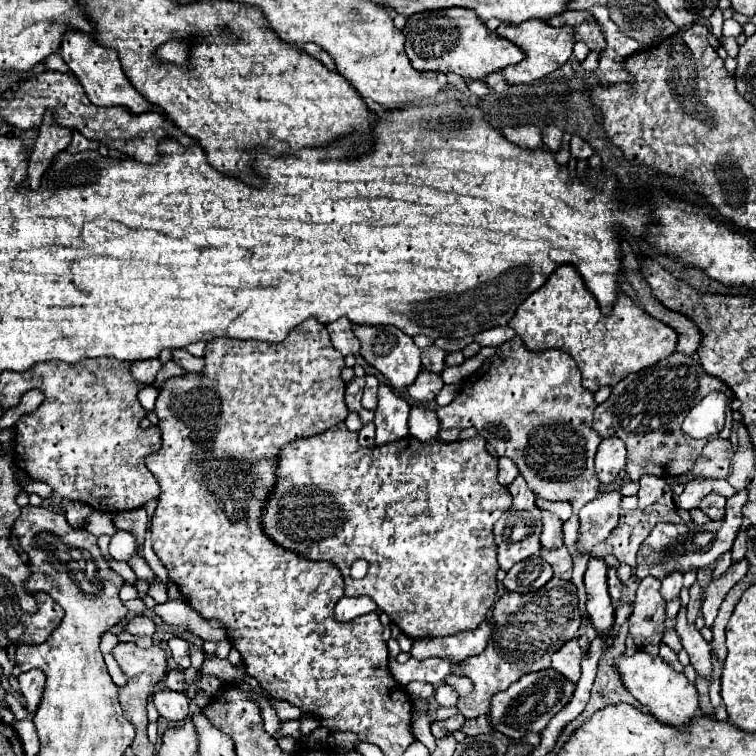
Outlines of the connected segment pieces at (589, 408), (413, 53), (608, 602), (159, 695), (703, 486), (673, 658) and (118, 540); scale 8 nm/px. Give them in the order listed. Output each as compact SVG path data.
M519 336L505 342L499 352L507 355L506 358L492 357L491 366L471 374L449 406L437 408L441 428L473 426L487 444L495 448L497 456L507 456L517 464L521 476L537 496L547 500L569 500L573 504L573 512L579 512L581 506L599 496L599 478L593 468L593 458L601 436L591 428L597 402L593 394L583 388L581 372L567 352L551 348L545 352L531 352L523 346Z
M445 8L413 14L407 18L403 34L405 52L415 70L435 70L443 74L453 72L463 78L483 80L487 74L523 60L523 52L515 44L495 36L477 18L477 14L467 8Z
M591 558L585 572L587 614L599 636L609 638L615 624L615 606L607 592L607 566L599 558Z
M161 690L155 692L153 696L157 712L167 718L169 722L181 722L187 718L187 696L183 692L173 692L173 690Z
M696 478L685 485L683 494L679 496L679 506L685 510L697 508L699 500L711 492L721 494L726 498L736 493L735 488L727 480Z
M661 644L661 648L659 648L659 656L675 670L675 672L683 672L683 666L681 666L681 662L677 660L677 654L669 648L669 646L665 646L665 644Z
M117 528L115 534L111 536L111 544L109 544L109 554L115 560L123 560L129 562L133 554L139 552L139 542L137 542L137 534L133 530L121 530Z

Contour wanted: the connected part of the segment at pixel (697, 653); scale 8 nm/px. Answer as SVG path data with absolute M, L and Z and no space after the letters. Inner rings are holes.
M683 610L677 614L675 632L679 634L681 644L683 644L683 648L685 648L687 654L689 654L691 664L693 664L693 668L697 670L697 674L699 674L701 678L711 680L713 664L711 664L709 644L707 644L707 640L699 634L699 630L695 630L693 626L687 624L687 618L685 618L685 612L683 612Z

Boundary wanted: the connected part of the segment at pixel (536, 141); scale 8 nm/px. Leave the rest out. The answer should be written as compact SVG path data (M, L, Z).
M521 126L521 128L505 128L505 138L517 146L527 146L529 150L537 150L543 146L543 136L539 128Z

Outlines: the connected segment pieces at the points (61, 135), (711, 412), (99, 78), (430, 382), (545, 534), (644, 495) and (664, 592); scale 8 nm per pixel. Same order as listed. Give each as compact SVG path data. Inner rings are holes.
M45 112L39 136L35 140L33 150L29 152L29 170L27 170L29 174L23 186L29 190L37 190L41 186L41 176L51 166L53 158L69 146L69 142L71 142L71 130L59 126L53 114Z
M709 392L699 404L695 404L683 420L683 433L695 439L719 433L724 425L729 398L725 392Z
M67 30L59 48L59 54L63 56L65 64L69 66L69 70L77 76L77 80L81 82L81 86L85 88L89 100L95 106L125 106L131 112L147 112L151 110L151 102L147 102L129 82L129 78L125 76L121 62L117 58L117 50L105 48L101 44L97 44L97 40L89 34L83 34L79 30Z
M421 370L419 376L417 376L417 380L407 388L407 392L409 392L409 396L411 396L415 402L419 402L419 404L429 404L429 402L433 402L435 396L441 392L443 384L445 384L445 382L441 380L441 376L433 374L433 372L429 372L429 370Z
M543 512L543 532L541 532L541 546L543 548L561 548L563 546L563 532L561 532L561 520L551 514Z
M641 476L639 480L641 488L637 492L639 508L647 508L649 504L655 504L665 494L665 480L659 476Z
M673 572L673 574L669 574L663 580L663 584L661 584L661 596L663 596L665 602L671 602L673 598L679 596L679 592L681 592L681 580L683 580L681 572Z

